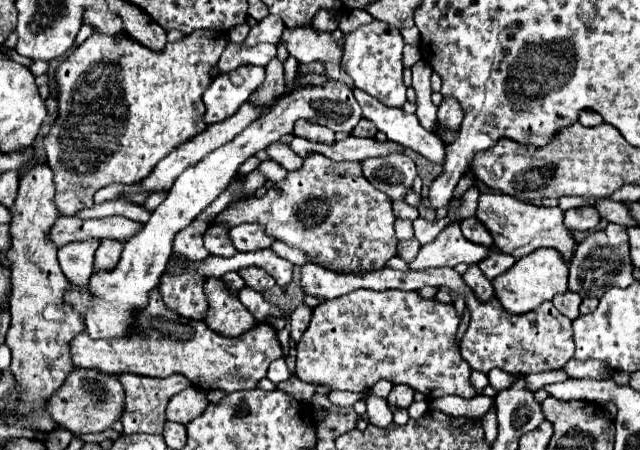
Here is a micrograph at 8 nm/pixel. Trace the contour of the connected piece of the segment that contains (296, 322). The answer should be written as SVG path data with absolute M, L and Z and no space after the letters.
M305 304L297 306L297 308L291 312L291 316L289 316L289 330L291 330L293 342L299 342L301 334L305 332L305 328L307 328L307 324L309 324L309 320L311 320L311 314L313 314L313 310L311 310L309 306L305 306Z

